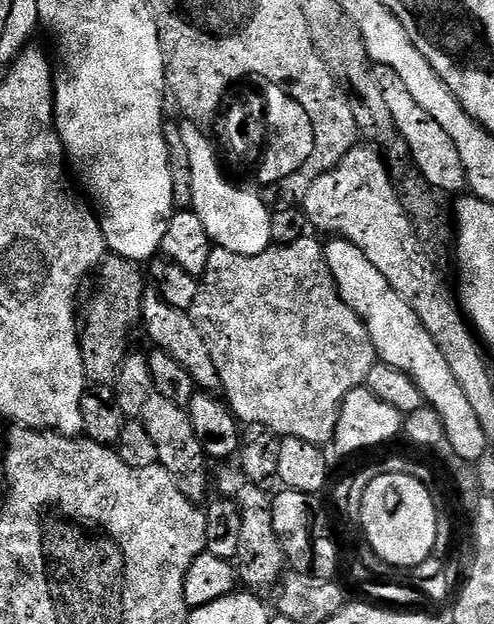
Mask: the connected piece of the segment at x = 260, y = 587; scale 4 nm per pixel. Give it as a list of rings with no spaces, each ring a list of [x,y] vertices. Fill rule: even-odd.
[[[243,474],[224,476],[221,478],[220,484],[224,487],[223,495],[234,498],[241,514],[241,533],[234,559],[239,583],[253,593],[265,594],[264,592],[270,591],[272,587],[274,587],[273,589],[277,587],[278,577],[286,568],[282,546],[278,542],[278,534],[274,534],[272,496],[264,493],[265,489],[261,485],[252,483]]]

